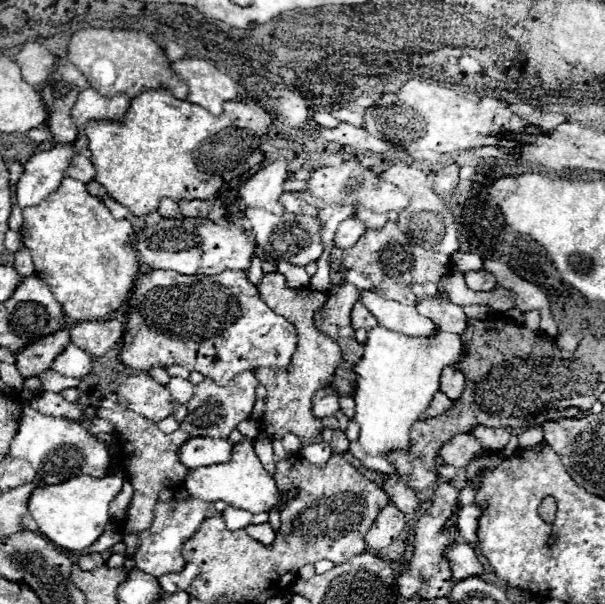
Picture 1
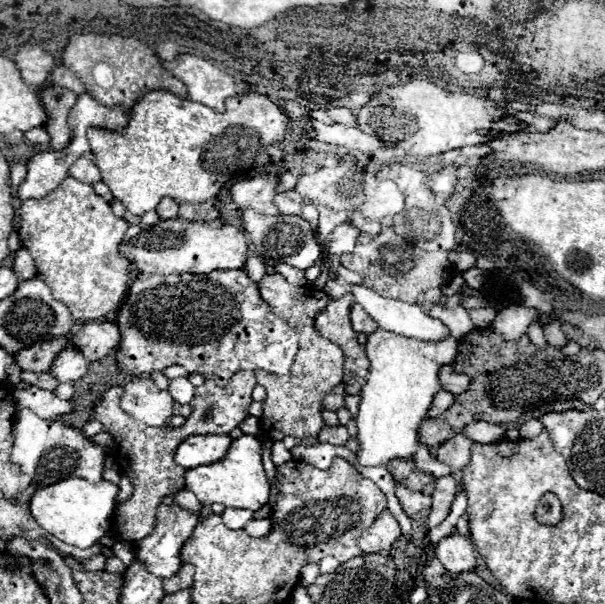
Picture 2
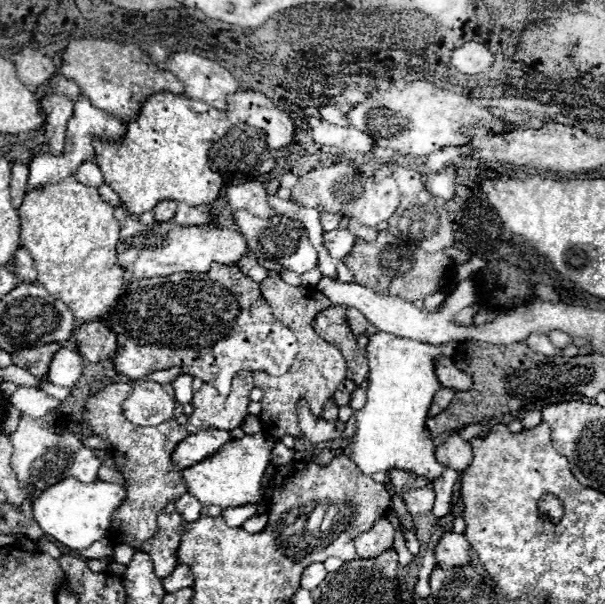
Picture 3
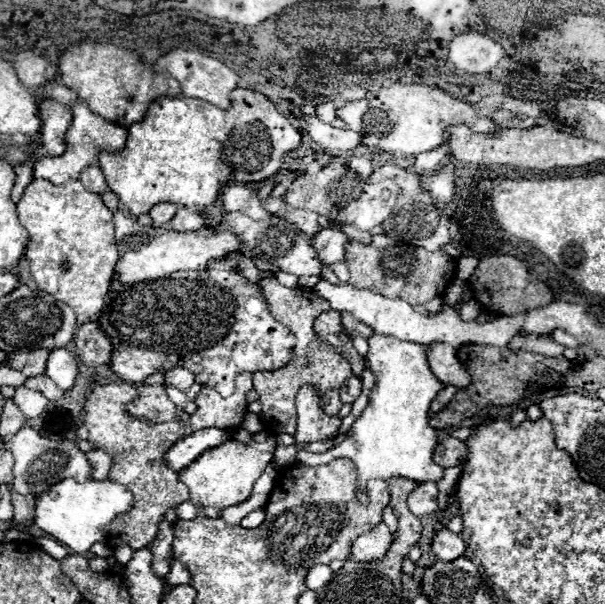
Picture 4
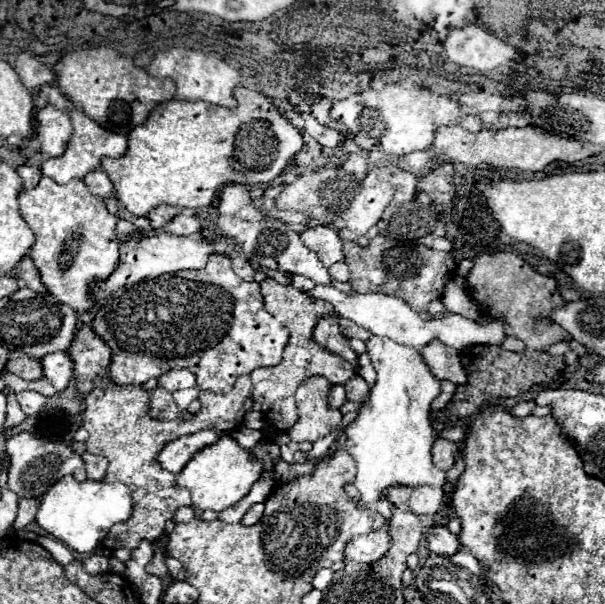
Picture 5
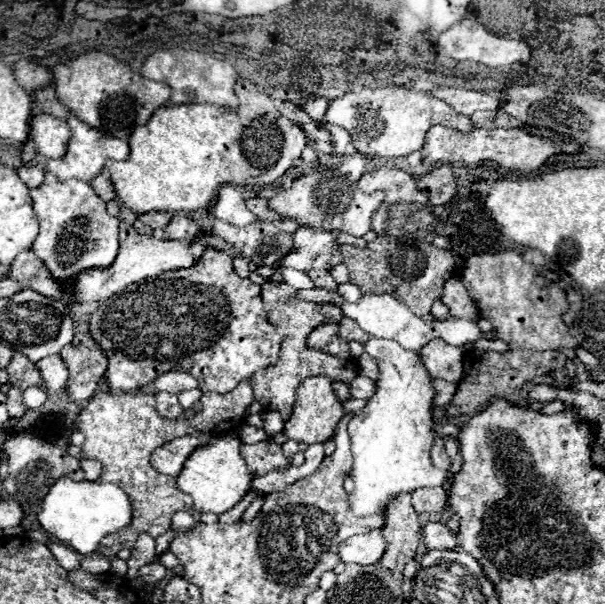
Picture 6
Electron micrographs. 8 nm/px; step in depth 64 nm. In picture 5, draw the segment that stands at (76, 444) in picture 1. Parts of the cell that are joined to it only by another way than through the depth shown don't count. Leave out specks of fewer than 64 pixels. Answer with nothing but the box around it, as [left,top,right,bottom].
[6,434,86,498]

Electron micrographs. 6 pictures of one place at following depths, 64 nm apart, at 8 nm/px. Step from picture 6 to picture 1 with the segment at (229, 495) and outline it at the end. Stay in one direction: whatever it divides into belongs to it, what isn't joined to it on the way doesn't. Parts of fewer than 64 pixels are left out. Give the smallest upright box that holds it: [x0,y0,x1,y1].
[184,440,280,514]

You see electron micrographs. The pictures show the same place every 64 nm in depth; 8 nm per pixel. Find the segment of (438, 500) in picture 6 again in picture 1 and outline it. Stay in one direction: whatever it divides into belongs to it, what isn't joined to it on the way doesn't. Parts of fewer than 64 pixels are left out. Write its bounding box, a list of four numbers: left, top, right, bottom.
[384,474,420,514]

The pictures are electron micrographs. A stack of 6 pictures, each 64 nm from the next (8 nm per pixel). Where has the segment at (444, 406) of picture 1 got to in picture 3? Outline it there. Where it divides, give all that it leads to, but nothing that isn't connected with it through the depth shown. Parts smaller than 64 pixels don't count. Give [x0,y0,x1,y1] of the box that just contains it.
[430,388,456,416]

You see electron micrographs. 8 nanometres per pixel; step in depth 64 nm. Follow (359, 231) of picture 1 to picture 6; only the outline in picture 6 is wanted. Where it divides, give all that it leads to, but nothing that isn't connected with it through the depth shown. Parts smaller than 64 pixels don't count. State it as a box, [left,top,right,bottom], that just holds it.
[278,228,342,270]

